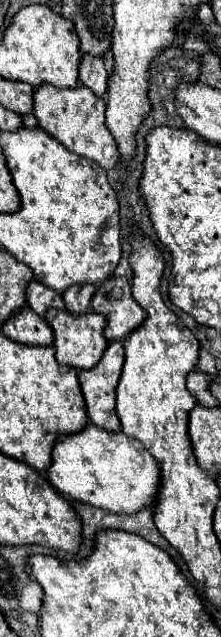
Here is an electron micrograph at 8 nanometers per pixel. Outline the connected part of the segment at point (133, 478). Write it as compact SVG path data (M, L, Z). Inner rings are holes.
M93 423L77 435L59 437L53 447L53 463L47 469L47 477L67 499L111 513L137 513L153 507L161 487L159 463L137 439L131 439L125 433L109 433Z

